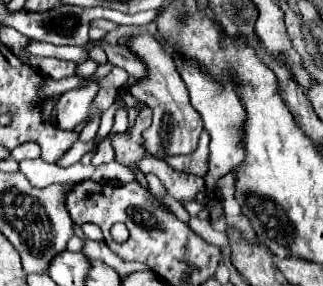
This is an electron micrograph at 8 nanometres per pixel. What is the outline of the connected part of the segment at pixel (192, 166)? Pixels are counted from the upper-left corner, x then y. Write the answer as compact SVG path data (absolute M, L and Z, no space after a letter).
M203 130L199 136L199 144L197 150L193 154L183 154L183 156L169 156L163 158L171 168L179 170L179 172L187 172L187 174L195 174L195 176L203 176L207 172L207 146L209 146L209 134Z

